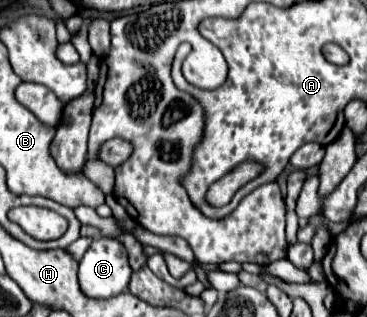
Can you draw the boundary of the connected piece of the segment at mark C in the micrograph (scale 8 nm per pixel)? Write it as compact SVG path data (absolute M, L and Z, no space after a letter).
M101 237L91 243L79 263L79 285L85 295L107 299L123 293L131 279L127 251L117 239Z

